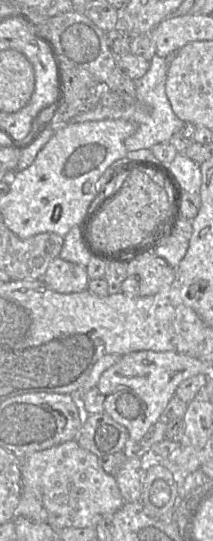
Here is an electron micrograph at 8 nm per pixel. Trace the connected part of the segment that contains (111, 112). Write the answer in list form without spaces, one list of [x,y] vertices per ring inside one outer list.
[[[155,54],[150,60],[150,67],[146,74],[134,80],[136,90],[136,103],[134,105],[126,105],[125,108],[112,109],[99,105],[94,109],[77,115],[73,122],[82,123],[88,121],[100,120],[127,120],[133,121],[137,125],[135,133],[124,141],[127,151],[139,149],[151,149],[152,146],[159,143],[168,143],[171,136],[180,131],[184,124],[180,118],[174,113],[170,101],[166,95],[165,83],[168,71],[168,65],[165,58]]]

